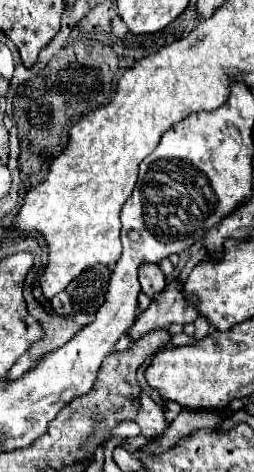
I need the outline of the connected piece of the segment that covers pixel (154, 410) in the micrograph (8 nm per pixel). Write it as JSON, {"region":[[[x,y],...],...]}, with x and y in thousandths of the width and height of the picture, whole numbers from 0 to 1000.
{"region":[[[555,835],[555,864],[531,894],[547,898],[555,919],[587,932],[626,928],[657,903],[642,864],[618,852],[602,852],[602,843],[587,843],[579,835]]]}

